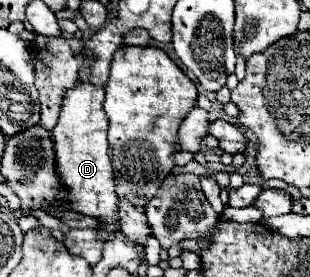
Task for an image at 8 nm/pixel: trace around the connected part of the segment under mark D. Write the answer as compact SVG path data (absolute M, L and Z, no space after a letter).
M75 80L73 88L69 88L63 96L63 106L59 114L59 122L53 128L55 154L57 154L57 172L63 184L69 188L71 208L81 214L93 214L101 218L107 228L103 230L103 238L109 238L117 228L117 194L113 182L113 168L109 162L109 142L107 142L107 114L103 110L105 88L93 86L91 82Z

